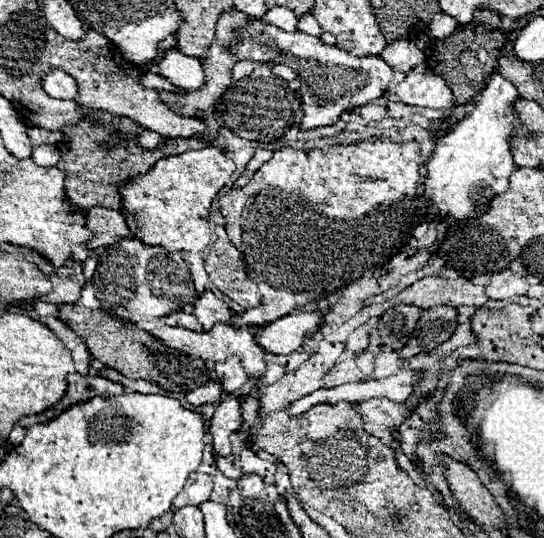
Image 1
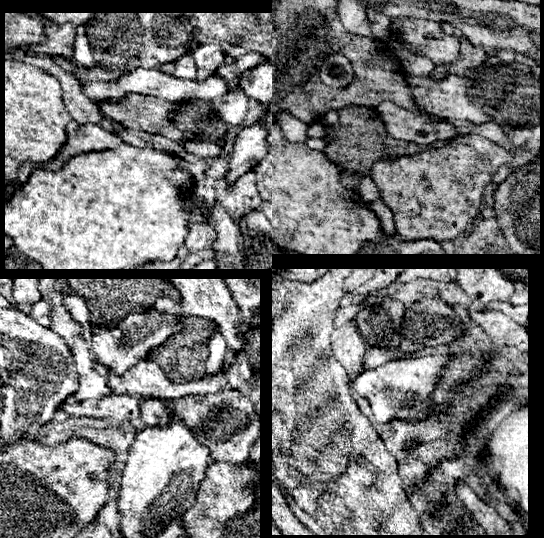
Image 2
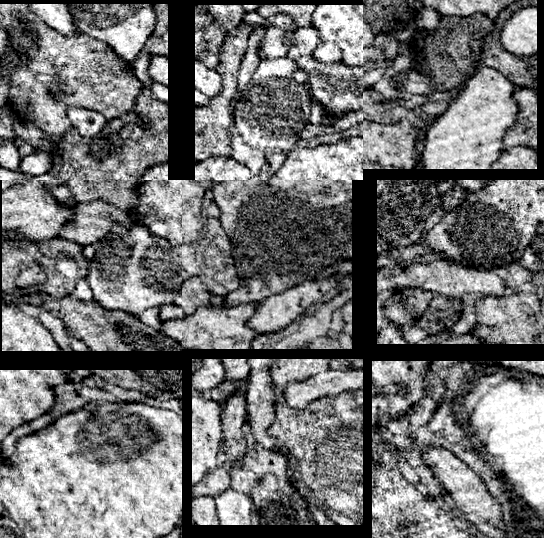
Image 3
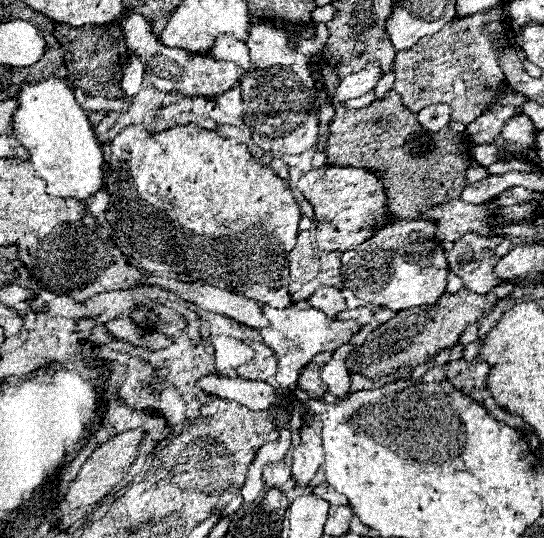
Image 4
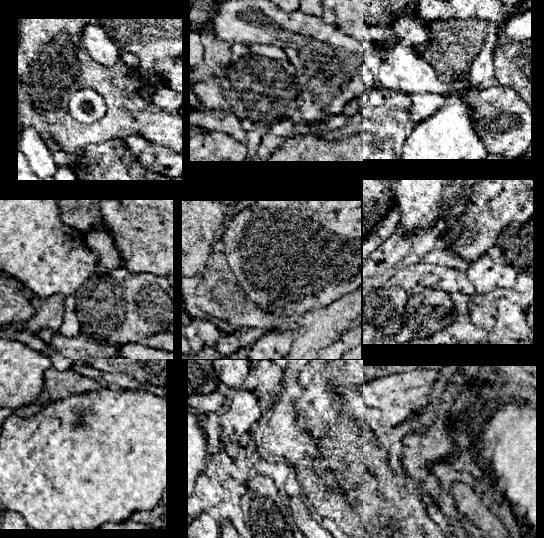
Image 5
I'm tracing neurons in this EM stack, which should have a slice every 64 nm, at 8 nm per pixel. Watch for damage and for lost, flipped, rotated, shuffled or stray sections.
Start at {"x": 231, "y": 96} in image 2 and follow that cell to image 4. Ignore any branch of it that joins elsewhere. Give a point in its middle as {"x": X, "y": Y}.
{"x": 308, "y": 378}

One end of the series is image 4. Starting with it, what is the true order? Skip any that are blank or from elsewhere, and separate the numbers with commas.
4, 3, 1, 5, 2

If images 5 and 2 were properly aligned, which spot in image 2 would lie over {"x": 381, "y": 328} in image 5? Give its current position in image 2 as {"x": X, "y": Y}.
{"x": 377, "y": 339}

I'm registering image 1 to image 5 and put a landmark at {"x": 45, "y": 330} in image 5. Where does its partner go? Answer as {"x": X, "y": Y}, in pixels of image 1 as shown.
{"x": 62, "y": 308}

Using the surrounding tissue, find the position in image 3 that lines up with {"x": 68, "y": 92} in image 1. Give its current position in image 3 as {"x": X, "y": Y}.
{"x": 64, "y": 98}

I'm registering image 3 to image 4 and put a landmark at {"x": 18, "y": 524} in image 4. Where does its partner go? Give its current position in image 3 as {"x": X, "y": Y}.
{"x": 529, "y": 520}

